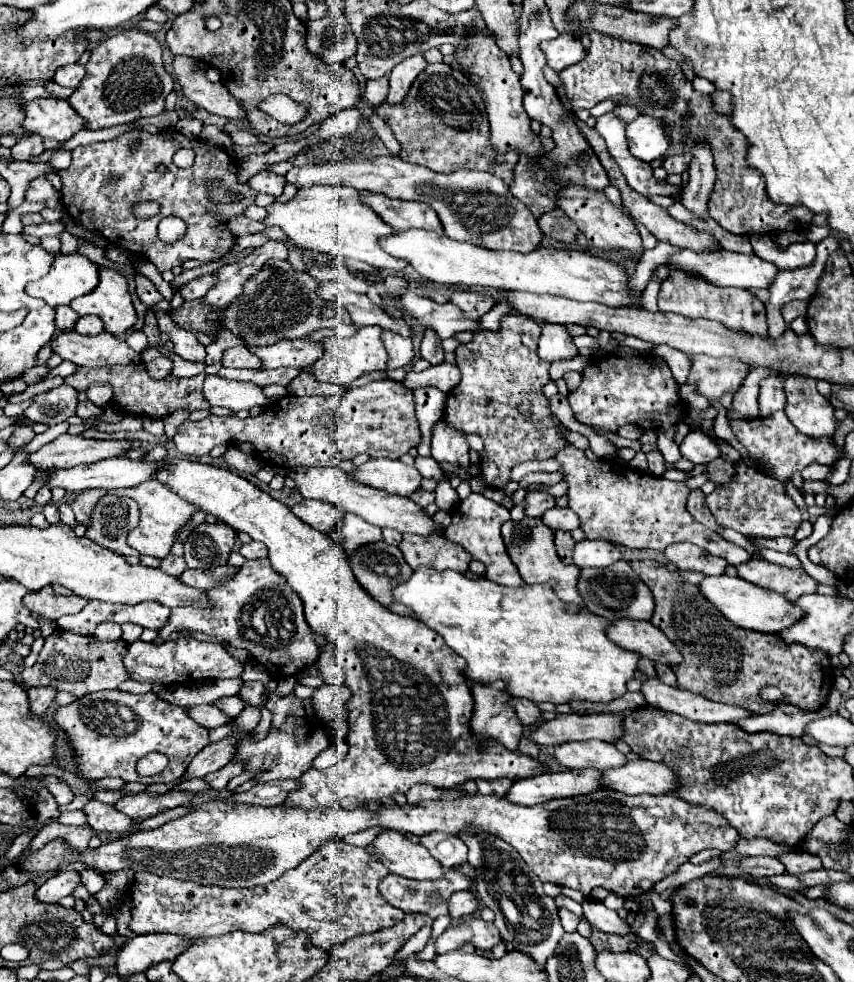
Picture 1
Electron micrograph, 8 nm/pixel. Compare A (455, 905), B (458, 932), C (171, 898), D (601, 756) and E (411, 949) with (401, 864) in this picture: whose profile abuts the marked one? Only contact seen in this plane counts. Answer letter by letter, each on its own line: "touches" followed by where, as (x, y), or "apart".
A: apart
B: apart
C: touches (380, 862)
D: apart
E: apart

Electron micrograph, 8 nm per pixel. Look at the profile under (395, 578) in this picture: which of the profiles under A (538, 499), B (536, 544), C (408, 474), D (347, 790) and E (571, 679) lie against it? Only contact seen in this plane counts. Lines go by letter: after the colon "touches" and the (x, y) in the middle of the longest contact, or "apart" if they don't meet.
A: apart
B: apart
C: apart
D: touches (363, 587)
E: touches (399, 584)

